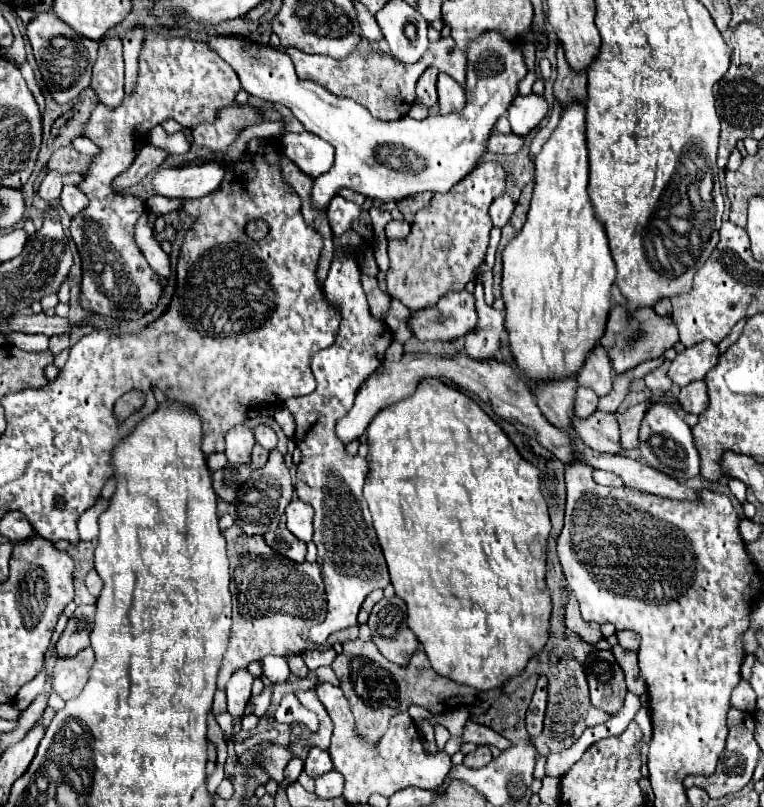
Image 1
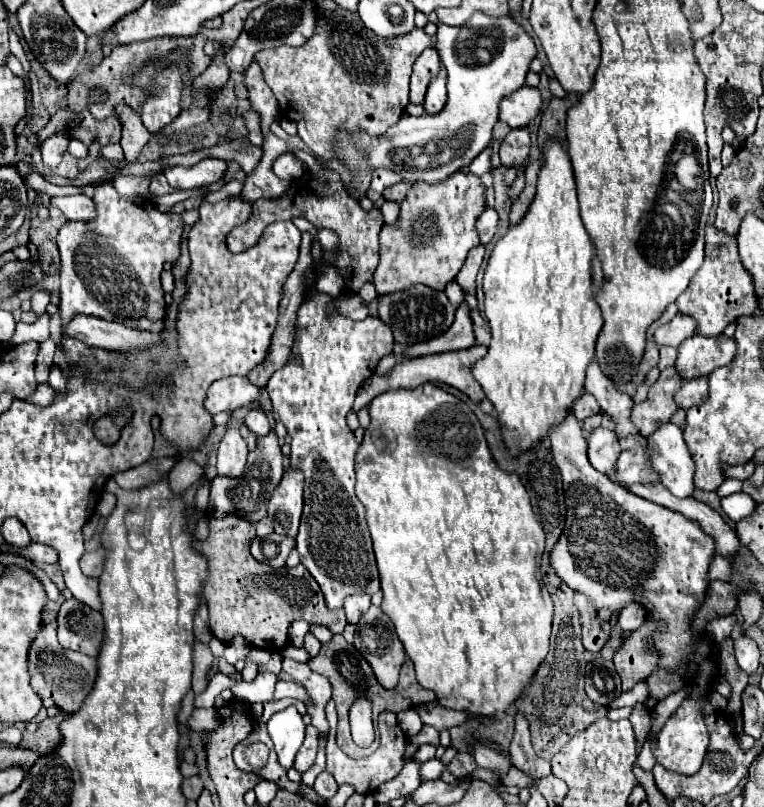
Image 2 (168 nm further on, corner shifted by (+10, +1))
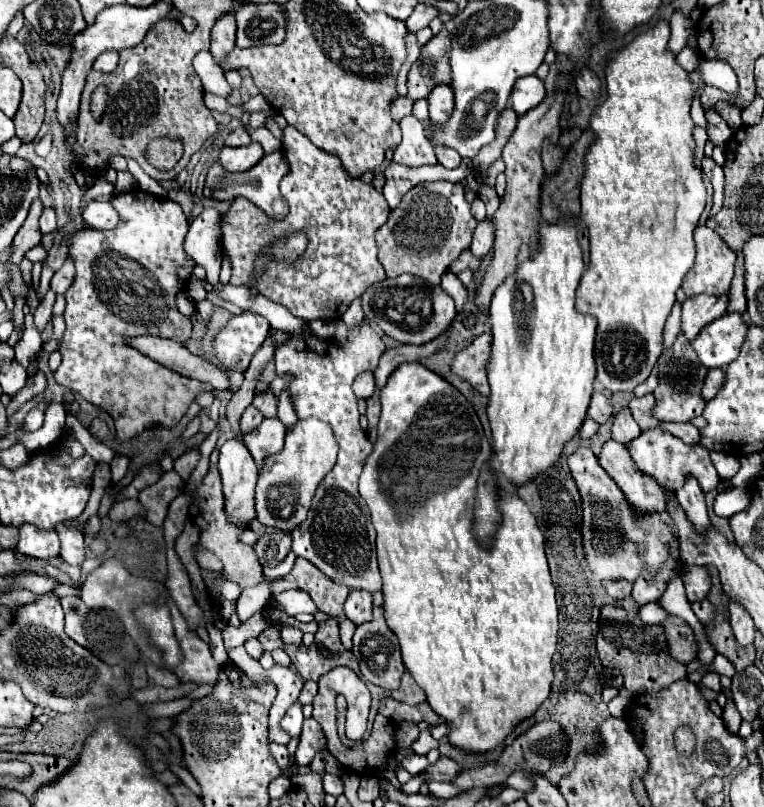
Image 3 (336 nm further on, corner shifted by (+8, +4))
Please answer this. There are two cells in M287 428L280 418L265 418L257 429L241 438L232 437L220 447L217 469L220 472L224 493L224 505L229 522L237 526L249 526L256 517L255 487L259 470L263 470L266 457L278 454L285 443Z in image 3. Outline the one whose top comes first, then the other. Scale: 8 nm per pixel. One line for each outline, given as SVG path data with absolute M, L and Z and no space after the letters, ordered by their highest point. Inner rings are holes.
M265 418L257 429L243 435L245 447L252 455L257 469L263 470L266 457L278 454L285 443L287 428L280 418Z
M232 437L220 447L220 456L217 469L220 472L224 493L224 505L228 514L229 522L237 526L249 526L256 517L255 510L255 487L257 484L259 469L254 462L248 447L245 447L243 438Z

